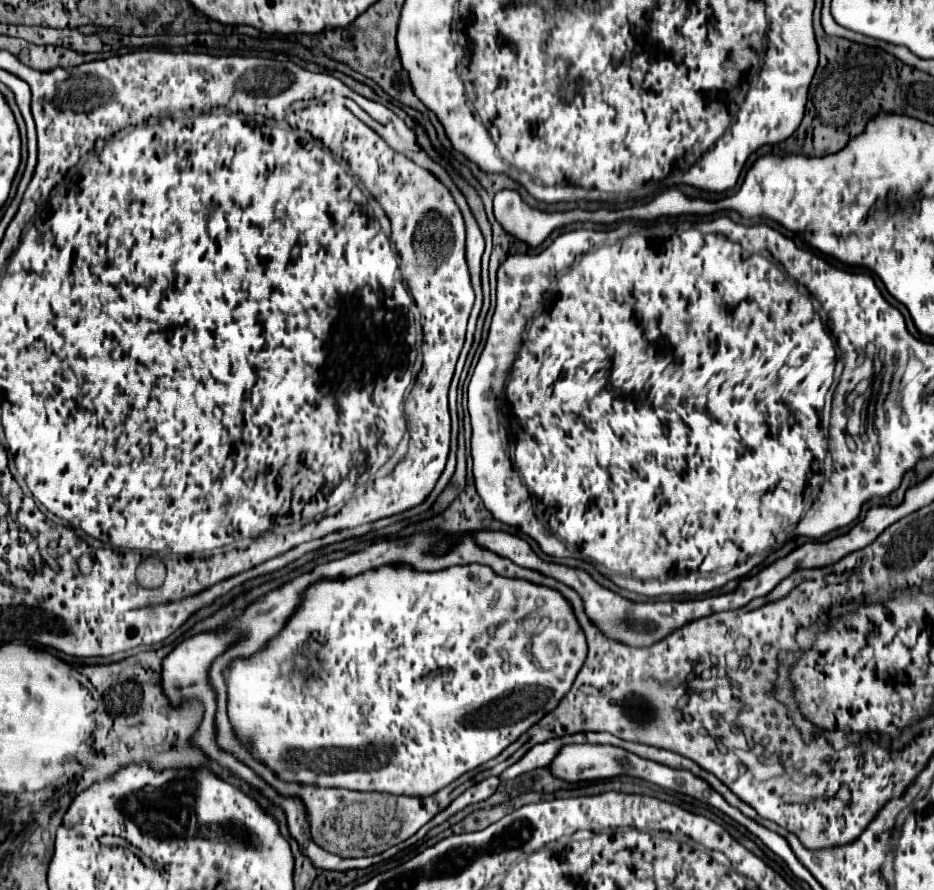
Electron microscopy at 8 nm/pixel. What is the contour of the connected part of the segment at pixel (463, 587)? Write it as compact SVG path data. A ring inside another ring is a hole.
M463 565L463 567L449 567L443 571L435 571L435 573L417 573L409 567L393 567L393 569L381 569L381 571L367 571L363 575L357 575L353 579L335 579L335 581L321 581L315 583L313 587L309 587L309 591L305 591L303 595L303 603L301 609L295 611L291 616L291 621L283 627L283 633L277 635L275 639L270 640L267 645L259 652L253 655L253 659L249 661L235 661L229 671L227 671L227 689L229 689L229 719L233 723L233 727L237 729L241 741L253 751L253 755L257 759L261 759L263 763L267 763L281 779L285 781L297 781L297 783L317 783L319 787L343 787L343 789L353 789L353 791L385 791L391 795L431 795L443 787L447 787L449 783L453 783L455 779L459 779L463 773L487 763L489 759L497 757L505 747L509 747L513 741L517 741L531 725L535 725L543 715L547 715L549 711L553 711L553 707L557 707L557 703L563 699L563 695L569 691L577 671L581 669L581 663L585 661L587 655L587 643L585 643L585 635L569 607L569 603L553 589L547 587L539 587L533 585L529 581L523 579L505 579L501 575L497 575L491 567L485 565ZM307 649L319 651L319 657L323 659L323 663L319 663L319 675L313 677L313 659L309 657Z

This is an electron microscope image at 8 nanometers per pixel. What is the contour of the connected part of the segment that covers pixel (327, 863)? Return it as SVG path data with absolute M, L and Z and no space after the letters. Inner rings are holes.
M305 839L301 841L301 851L313 859L313 865L319 869L333 869L333 871L347 871L347 869L365 869L371 865L371 859L343 859L339 855L333 855L329 851L323 851L319 845L305 845Z

